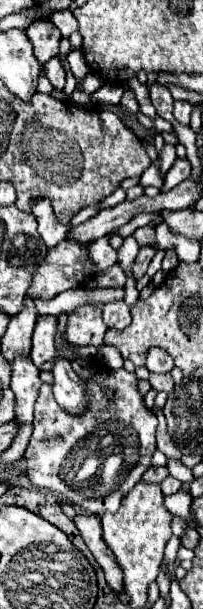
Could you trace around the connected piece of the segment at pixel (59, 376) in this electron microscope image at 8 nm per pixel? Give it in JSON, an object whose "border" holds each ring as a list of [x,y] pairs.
{"border":[[[58,314],[58,328],[56,328],[56,356],[54,356],[54,366],[52,366],[52,374],[54,374],[54,396],[56,402],[68,410],[70,414],[80,414],[86,404],[88,398],[84,396],[84,384],[82,378],[72,370],[70,360],[60,356],[60,352],[66,346],[66,340],[62,340],[62,328],[66,328],[66,314]]]}

